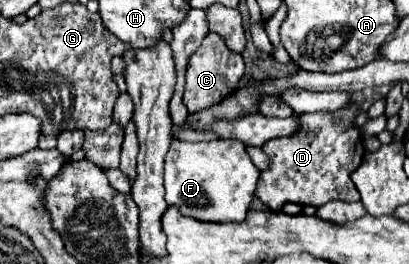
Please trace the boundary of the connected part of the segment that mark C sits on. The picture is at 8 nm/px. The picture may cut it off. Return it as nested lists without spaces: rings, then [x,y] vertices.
[[[208,33],[196,53],[188,61],[186,69],[186,89],[184,89],[184,105],[190,113],[196,113],[198,109],[206,109],[214,103],[218,103],[224,95],[232,93],[238,87],[240,77],[244,75],[244,61],[240,53],[230,51],[224,45],[224,39],[216,33]]]

